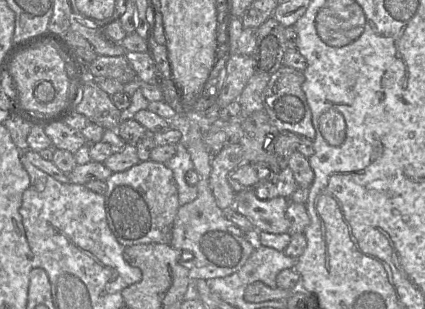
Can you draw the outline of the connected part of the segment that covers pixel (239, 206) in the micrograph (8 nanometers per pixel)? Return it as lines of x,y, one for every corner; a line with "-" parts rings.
240,191
235,198
235,209
245,216
257,231
272,234
289,232
289,220
286,217
288,204
289,199
283,196
261,200
250,191

